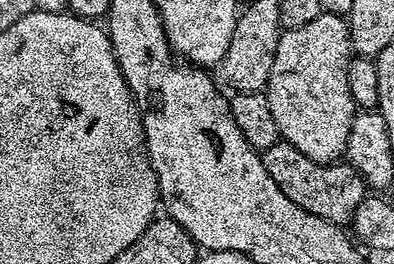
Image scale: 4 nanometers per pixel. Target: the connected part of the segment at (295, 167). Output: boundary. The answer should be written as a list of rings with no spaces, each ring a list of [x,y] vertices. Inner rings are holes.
[[[278,139],[273,145],[260,150],[263,167],[267,167],[267,175],[275,179],[275,187],[291,199],[303,211],[311,215],[319,215],[319,219],[327,219],[332,225],[344,226],[352,220],[355,207],[367,196],[365,180],[348,165],[348,163],[330,163],[324,165],[315,159],[307,159],[303,151],[299,151],[284,139]]]

